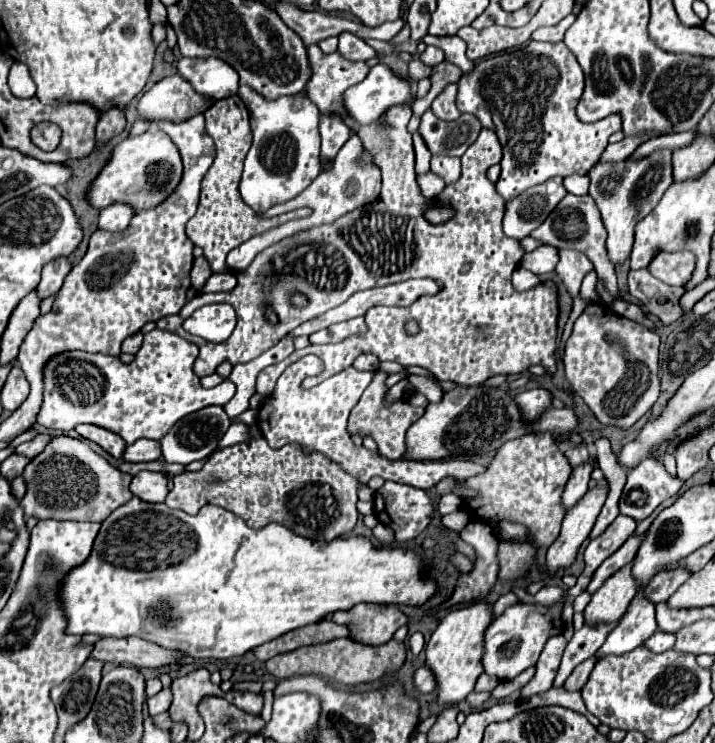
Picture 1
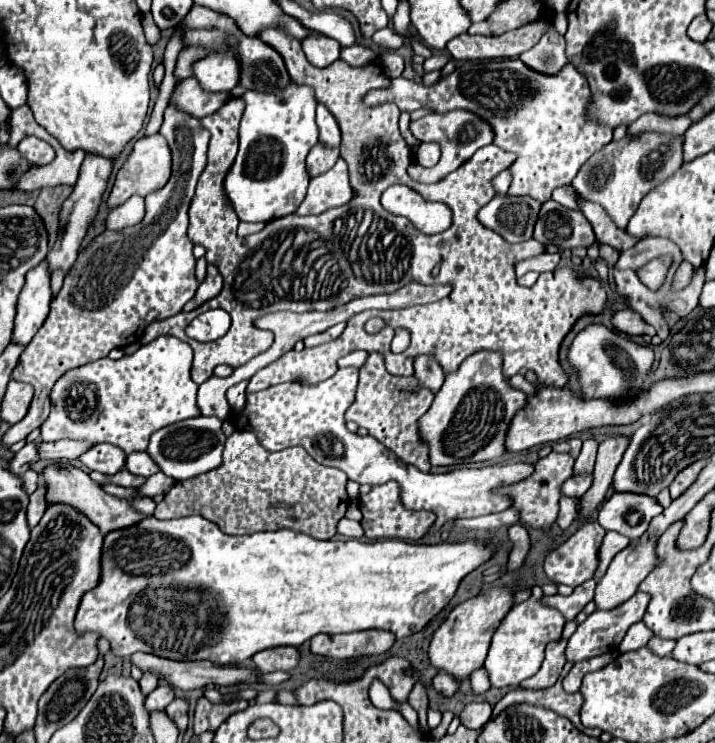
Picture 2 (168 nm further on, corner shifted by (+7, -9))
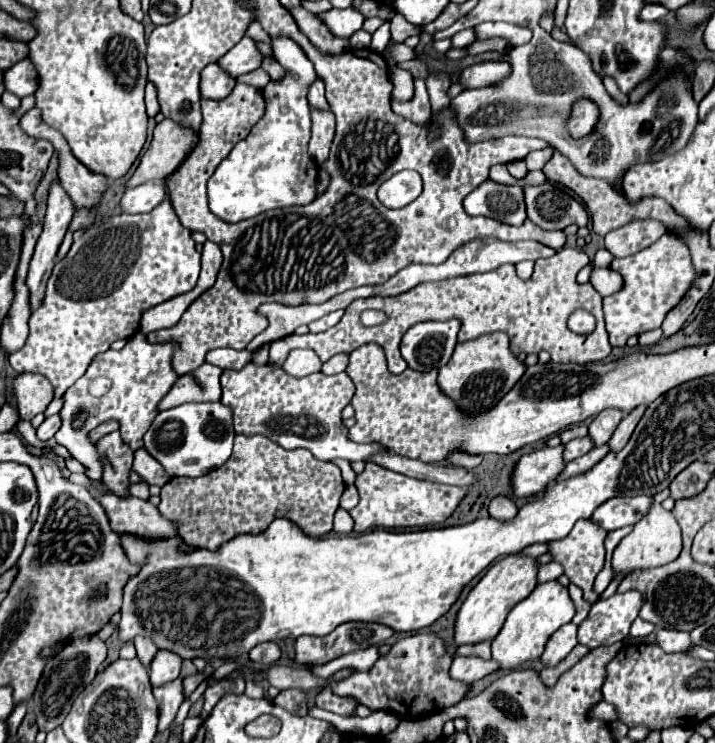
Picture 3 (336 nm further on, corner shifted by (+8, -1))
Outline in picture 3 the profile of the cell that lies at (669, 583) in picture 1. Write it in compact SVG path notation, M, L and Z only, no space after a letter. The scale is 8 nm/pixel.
M639 591L615 593L609 599L597 601L587 619L579 625L577 639L581 645L593 649L613 645L629 635L629 627L639 615L643 597Z

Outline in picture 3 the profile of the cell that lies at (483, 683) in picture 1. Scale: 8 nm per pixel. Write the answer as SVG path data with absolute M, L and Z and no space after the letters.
M485 641L485 643L479 643L479 645L465 645L465 647L459 647L455 651L455 657L481 657L481 659L491 659L491 649L489 649L491 641Z

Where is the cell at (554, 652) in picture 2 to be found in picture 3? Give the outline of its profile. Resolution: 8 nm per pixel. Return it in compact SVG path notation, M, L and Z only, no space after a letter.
M567 623L549 637L545 651L541 655L541 665L543 667L555 667L561 659L567 657L567 653L575 645L577 645L577 625Z

